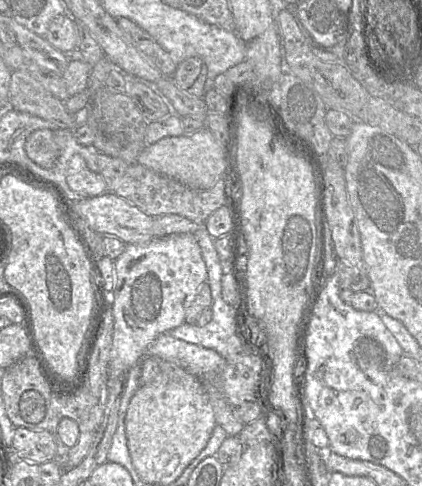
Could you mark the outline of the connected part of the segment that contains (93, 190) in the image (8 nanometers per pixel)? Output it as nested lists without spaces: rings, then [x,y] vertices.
[[[78,154],[73,155],[68,163],[66,181],[68,186],[81,196],[95,197],[107,192],[102,175],[92,172]]]

